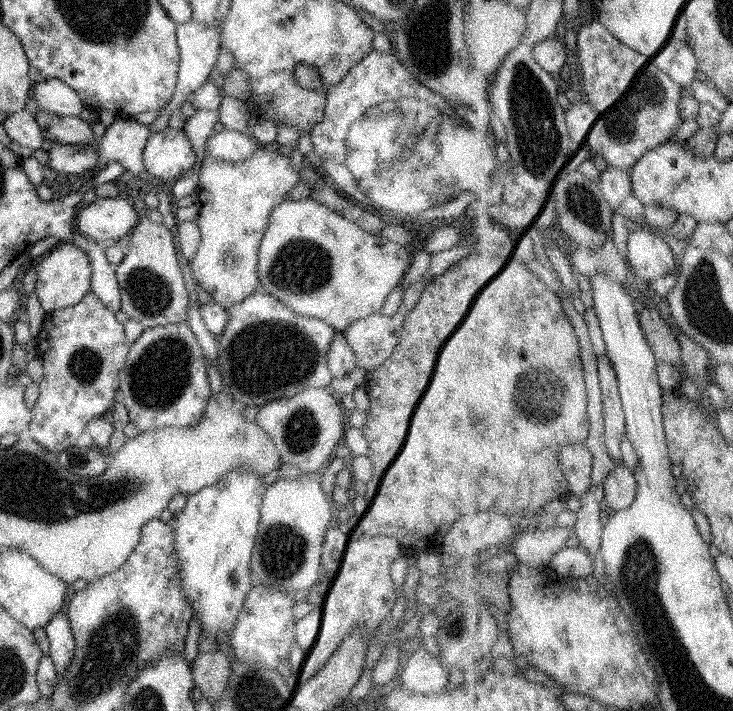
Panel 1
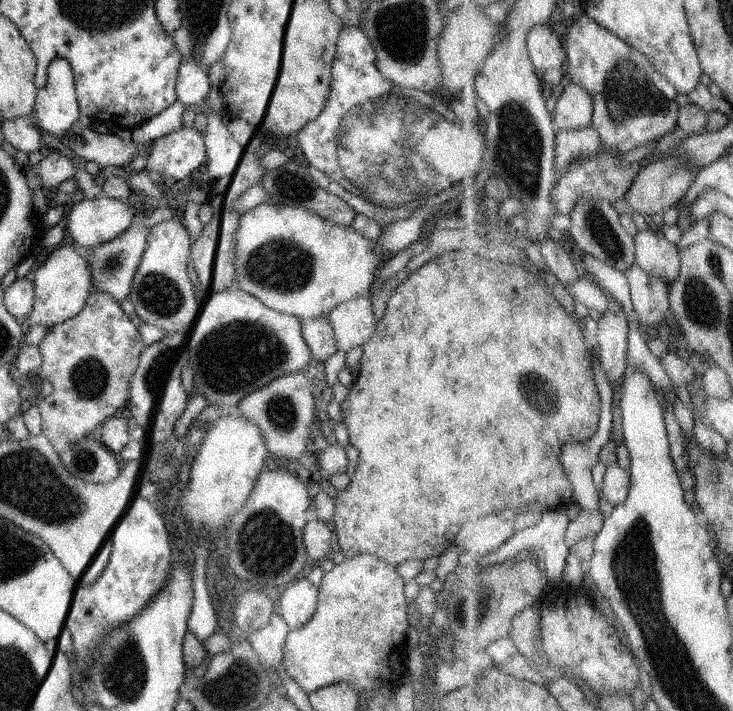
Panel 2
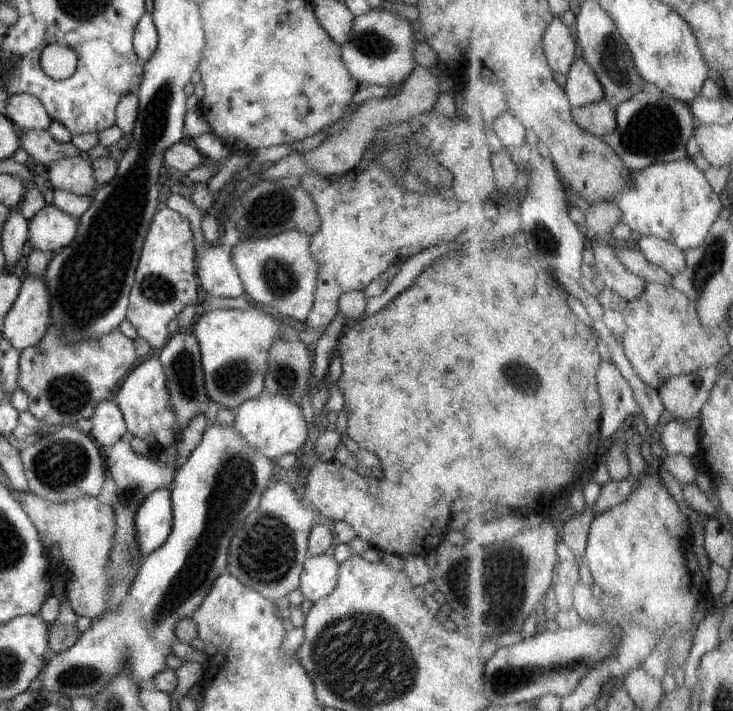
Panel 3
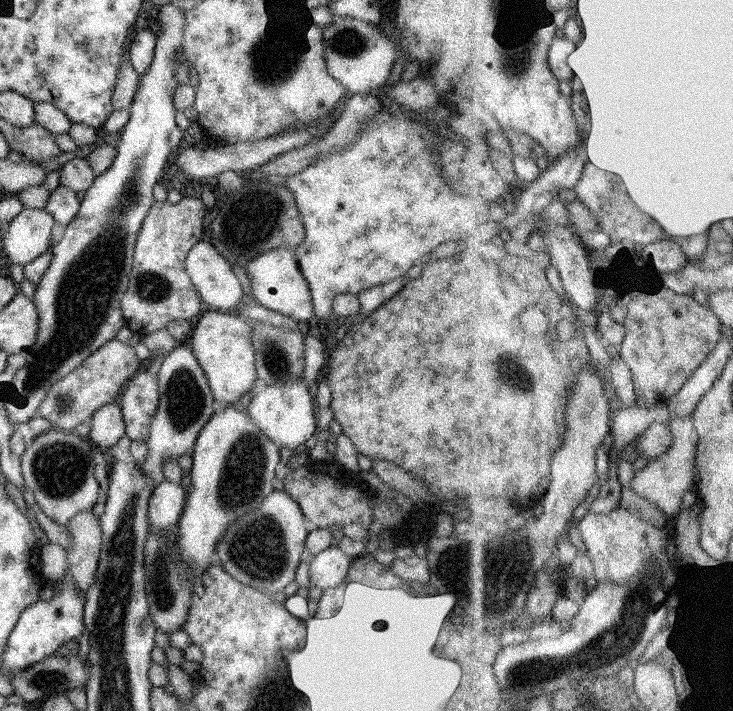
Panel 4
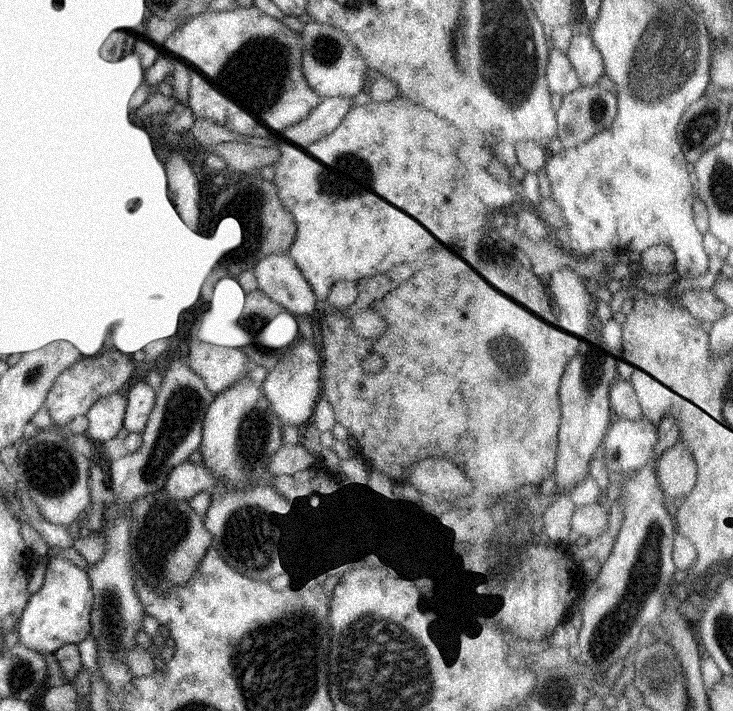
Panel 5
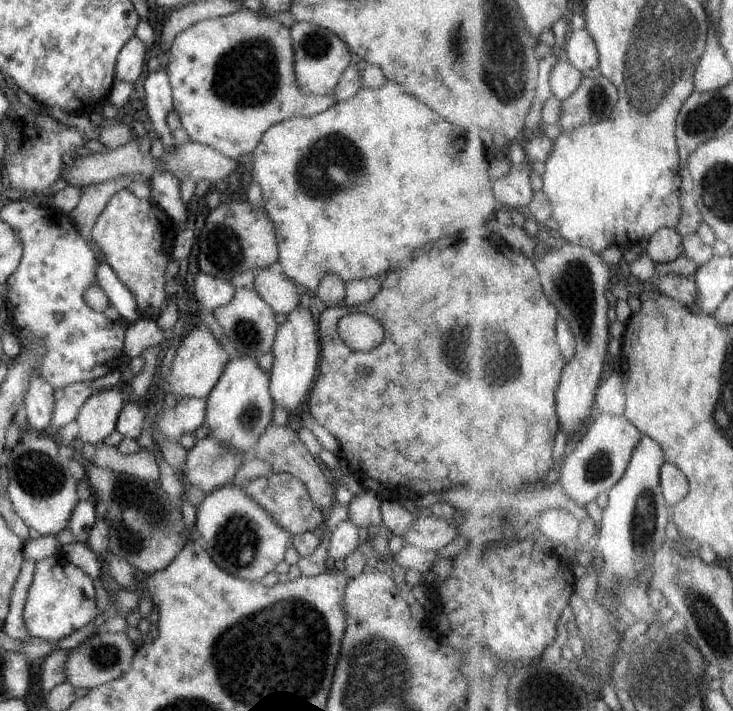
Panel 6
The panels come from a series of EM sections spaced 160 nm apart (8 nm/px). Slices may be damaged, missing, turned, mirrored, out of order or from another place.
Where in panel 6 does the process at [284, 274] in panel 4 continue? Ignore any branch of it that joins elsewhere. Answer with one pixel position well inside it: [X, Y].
[282, 295]

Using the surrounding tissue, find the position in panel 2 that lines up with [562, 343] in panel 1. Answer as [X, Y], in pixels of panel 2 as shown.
[566, 346]

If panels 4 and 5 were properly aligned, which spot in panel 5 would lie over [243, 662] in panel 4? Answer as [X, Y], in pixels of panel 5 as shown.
[244, 660]

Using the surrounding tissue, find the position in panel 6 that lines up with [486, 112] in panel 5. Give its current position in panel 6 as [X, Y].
[489, 107]

